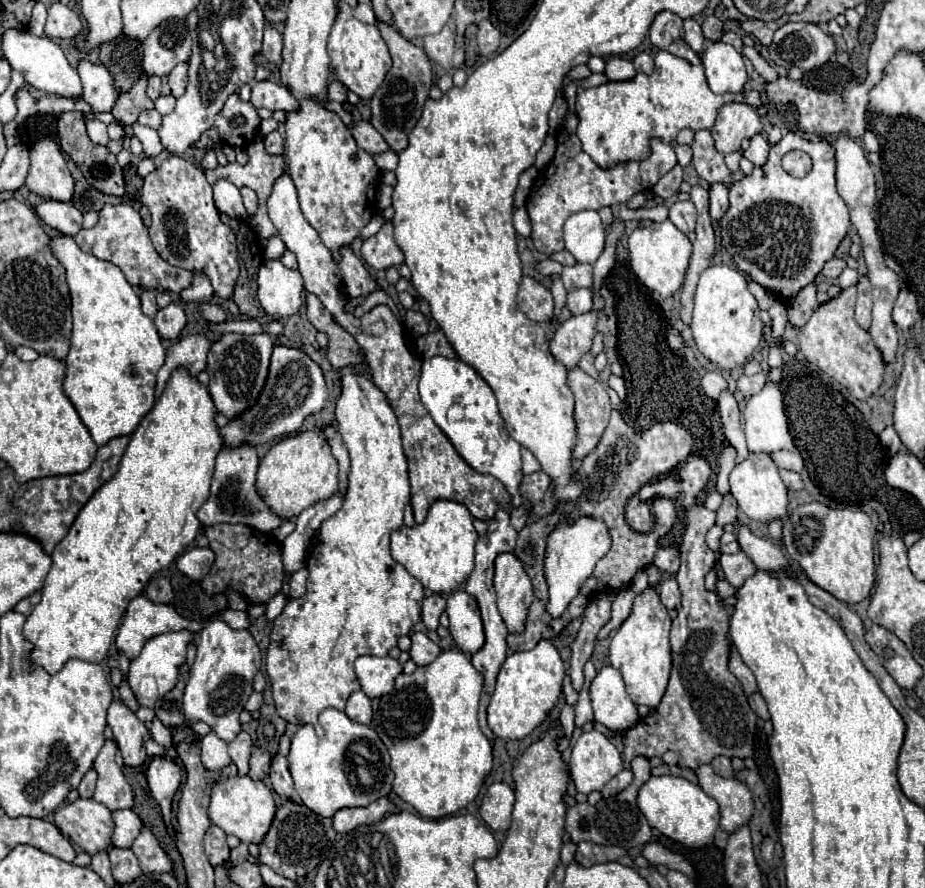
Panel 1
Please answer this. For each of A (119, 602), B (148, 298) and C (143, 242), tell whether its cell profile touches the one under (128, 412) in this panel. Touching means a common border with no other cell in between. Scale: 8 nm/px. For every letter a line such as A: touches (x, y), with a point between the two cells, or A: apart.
A: touches (144, 416)
B: touches (142, 308)
C: touches (105, 261)

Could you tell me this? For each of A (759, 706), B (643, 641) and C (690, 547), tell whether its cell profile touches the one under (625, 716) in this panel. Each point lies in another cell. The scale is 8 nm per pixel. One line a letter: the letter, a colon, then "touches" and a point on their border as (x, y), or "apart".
A: apart
B: touches (624, 684)
C: touches (632, 727)

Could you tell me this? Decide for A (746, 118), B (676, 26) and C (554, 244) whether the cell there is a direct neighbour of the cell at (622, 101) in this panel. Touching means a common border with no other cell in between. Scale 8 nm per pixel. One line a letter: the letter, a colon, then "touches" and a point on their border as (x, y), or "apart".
A: touches (727, 103)
B: touches (682, 59)
C: touches (588, 154)

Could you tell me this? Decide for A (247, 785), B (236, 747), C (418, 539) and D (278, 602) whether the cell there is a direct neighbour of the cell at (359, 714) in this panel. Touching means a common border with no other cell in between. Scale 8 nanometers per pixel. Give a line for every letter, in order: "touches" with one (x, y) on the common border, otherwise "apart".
A: apart
B: apart
C: apart
D: apart

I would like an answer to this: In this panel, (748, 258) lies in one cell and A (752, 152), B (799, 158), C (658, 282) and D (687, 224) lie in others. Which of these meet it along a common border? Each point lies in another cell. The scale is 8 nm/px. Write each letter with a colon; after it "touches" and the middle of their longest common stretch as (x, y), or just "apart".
A: touches (766, 159)
B: touches (788, 172)
C: apart
D: apart

